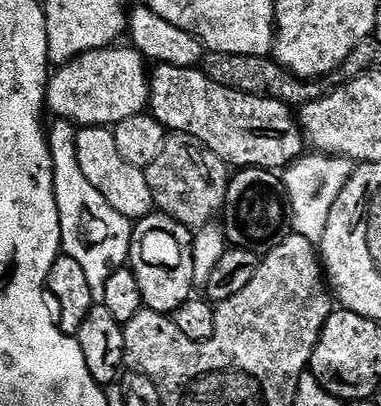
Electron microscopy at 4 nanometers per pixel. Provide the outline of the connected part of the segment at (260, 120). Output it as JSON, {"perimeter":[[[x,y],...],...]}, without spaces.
{"perimeter":[[[166,63],[154,66],[149,77],[149,111],[165,127],[166,132],[195,137],[220,159],[237,169],[268,167],[284,169],[301,158],[307,147],[294,108],[278,99],[239,93],[227,85],[211,81],[204,70],[197,67],[176,67]]]}

